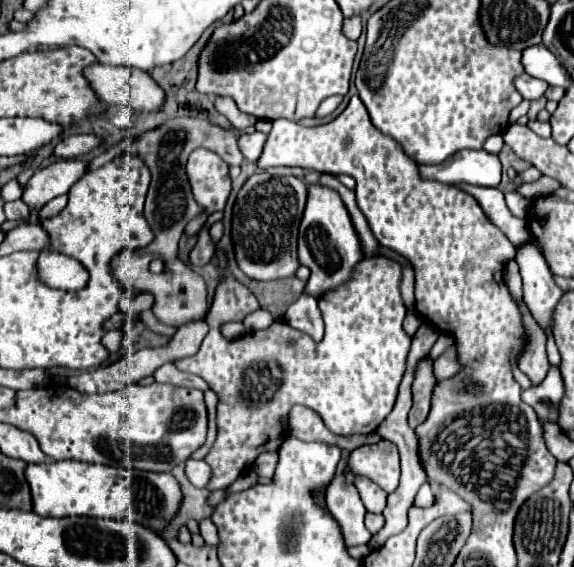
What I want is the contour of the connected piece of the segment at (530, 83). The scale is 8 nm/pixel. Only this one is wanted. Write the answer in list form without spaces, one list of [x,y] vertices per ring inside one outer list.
[[[526,73],[520,75],[520,77],[516,77],[516,83],[514,85],[516,85],[516,89],[520,89],[520,95],[524,99],[528,99],[528,101],[540,99],[546,93],[546,89],[548,89],[548,85],[544,85],[544,81],[534,79],[534,77],[528,77]]]

